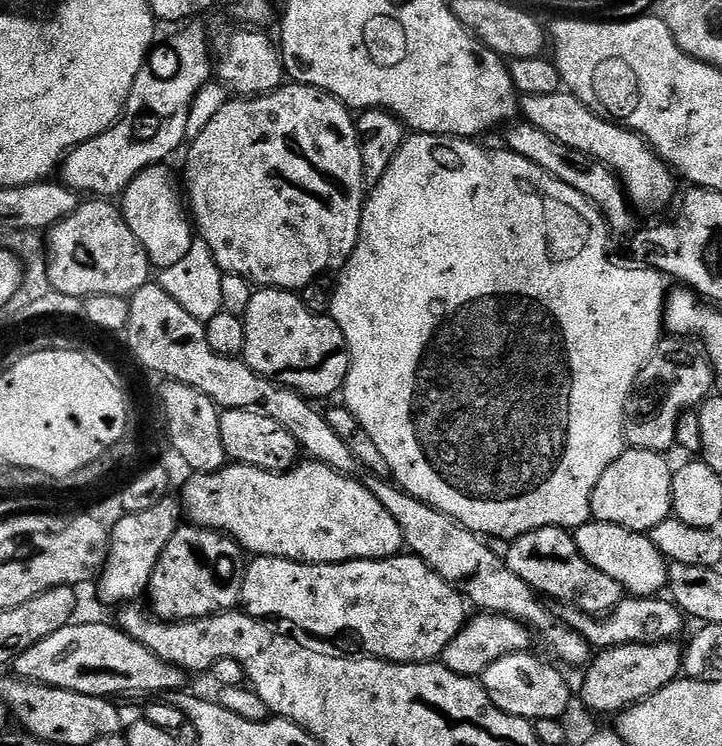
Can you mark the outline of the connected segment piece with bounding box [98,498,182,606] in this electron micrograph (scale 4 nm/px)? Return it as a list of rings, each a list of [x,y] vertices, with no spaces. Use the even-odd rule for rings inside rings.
[[[169,498],[158,502],[158,506],[150,506],[150,510],[145,512],[129,512],[121,517],[116,525],[111,525],[108,561],[98,577],[101,598],[115,606],[139,601],[136,599],[147,593],[158,558],[162,558],[162,550],[166,550],[166,542],[170,542],[177,528],[181,527],[182,504],[179,499]]]

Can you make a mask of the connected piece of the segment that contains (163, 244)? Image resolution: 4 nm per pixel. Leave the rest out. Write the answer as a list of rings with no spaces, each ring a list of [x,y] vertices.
[[[165,163],[148,167],[123,193],[124,202],[120,204],[124,220],[148,252],[153,267],[159,271],[169,269],[186,258],[196,239],[179,173],[170,167]]]

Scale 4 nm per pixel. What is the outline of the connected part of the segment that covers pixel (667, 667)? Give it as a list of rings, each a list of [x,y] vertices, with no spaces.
[[[667,640],[661,644],[627,644],[603,649],[583,673],[584,685],[578,688],[579,699],[581,696],[585,706],[592,712],[612,712],[611,714],[619,714],[634,704],[641,704],[681,675],[684,648],[678,645],[679,643]]]

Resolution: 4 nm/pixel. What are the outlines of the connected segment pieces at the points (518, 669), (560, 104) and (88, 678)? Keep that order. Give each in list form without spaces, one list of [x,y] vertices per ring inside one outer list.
[[[531,651],[512,652],[506,658],[498,658],[498,662],[484,671],[484,689],[494,706],[498,706],[498,710],[506,714],[533,722],[542,718],[559,720],[565,715],[563,712],[567,710],[572,696],[574,700],[574,688],[568,685],[567,678],[559,672],[561,669],[555,663],[547,664],[532,655]]]
[[[562,90],[552,95],[525,96],[522,100],[522,116],[527,123],[533,124],[538,130],[546,130],[546,134],[558,142],[608,165],[619,176],[629,201],[639,211],[641,208],[644,212],[652,212],[656,204],[671,202],[674,172],[665,160],[645,142],[643,136],[597,116],[571,92]]]
[[[68,624],[16,657],[15,668],[15,675],[21,680],[109,698],[178,692],[186,680],[181,668],[162,662],[142,642],[126,635],[123,628],[108,624]]]

